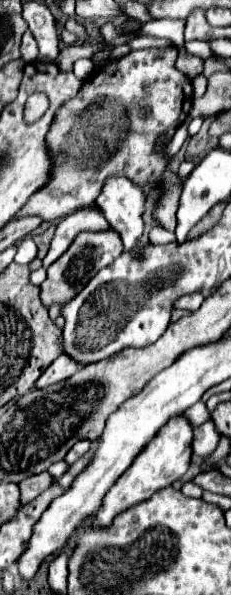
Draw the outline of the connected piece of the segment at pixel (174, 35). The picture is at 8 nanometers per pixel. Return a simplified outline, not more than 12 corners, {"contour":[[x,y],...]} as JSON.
{"contour":[[169,18],[141,24],[143,34],[185,42],[185,20]]}

